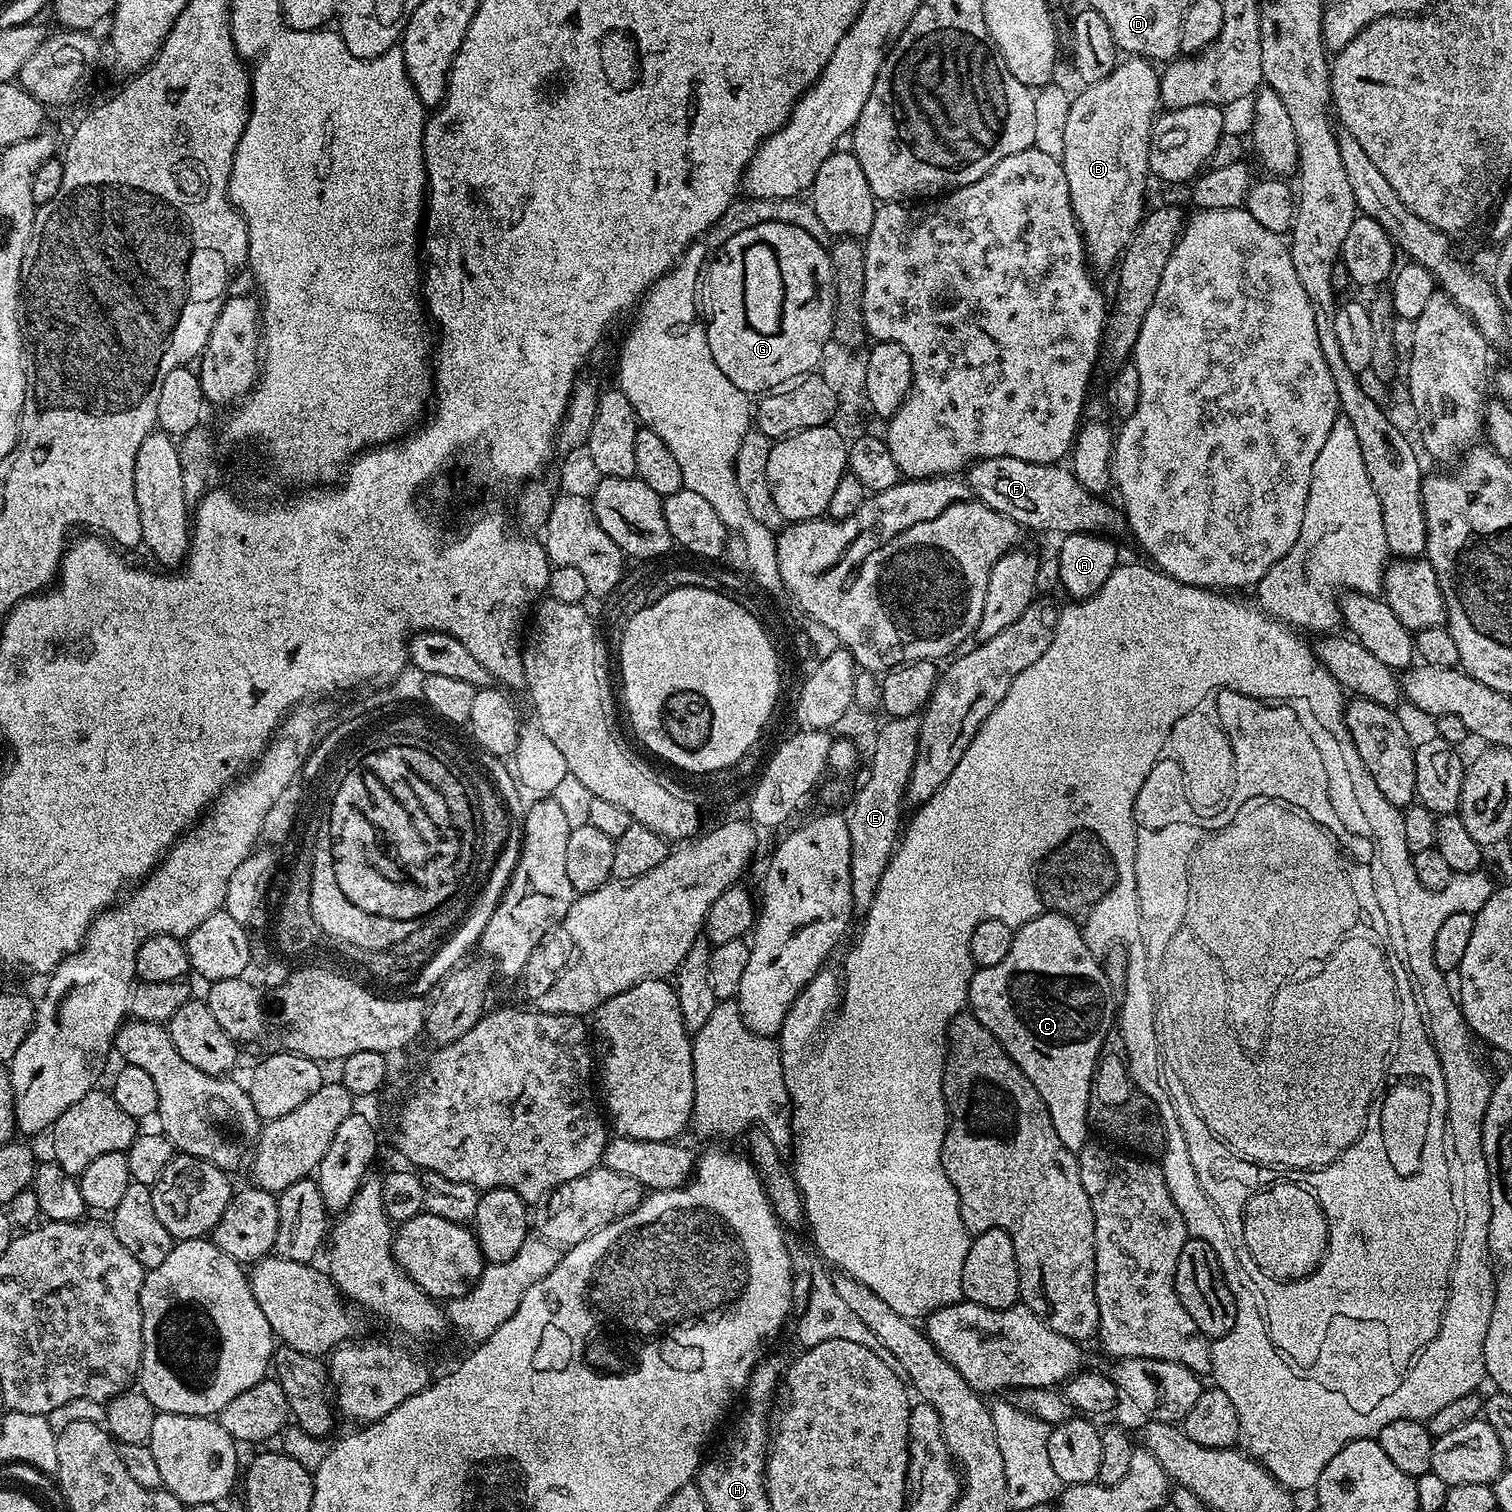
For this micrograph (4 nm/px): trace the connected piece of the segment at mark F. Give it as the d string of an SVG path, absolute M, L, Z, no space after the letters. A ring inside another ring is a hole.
M1005 456L986 458L967 469L966 483L975 499L990 506L990 510L998 510L998 514L1006 514L1006 518L1024 530L1033 528L1036 532L1060 532L1061 537L1095 532L1120 538L1126 532L1123 511L1115 503L1107 504L1097 493L1086 490L1068 466L1022 462L1022 458Z

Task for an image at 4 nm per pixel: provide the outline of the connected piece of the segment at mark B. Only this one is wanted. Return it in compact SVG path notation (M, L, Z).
M1143 58L1121 59L1116 69L1102 78L1102 82L1081 87L1081 92L1072 96L1070 115L1066 118L1066 134L1062 134L1062 163L1066 186L1070 186L1070 206L1084 238L1088 263L1093 269L1117 267L1124 254L1124 247L1146 215L1144 191L1148 188L1148 180L1150 181L1150 138L1154 117L1161 107L1160 72L1152 68L1155 67Z

